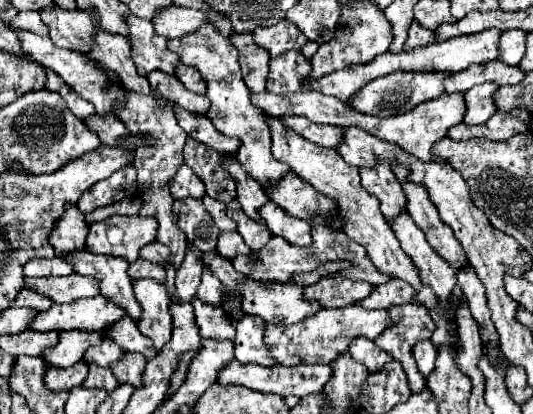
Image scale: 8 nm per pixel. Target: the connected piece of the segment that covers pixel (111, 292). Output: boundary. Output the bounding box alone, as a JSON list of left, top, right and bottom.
[64,248,140,318]

